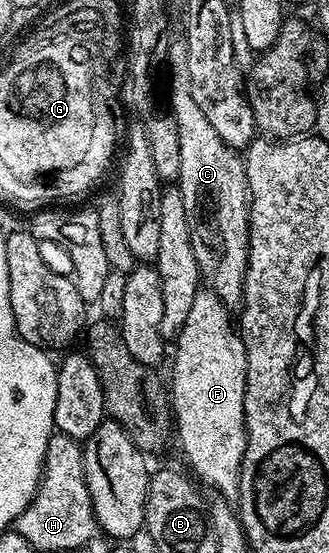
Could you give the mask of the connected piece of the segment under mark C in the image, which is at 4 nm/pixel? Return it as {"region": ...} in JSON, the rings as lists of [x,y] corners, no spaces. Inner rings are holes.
{"region":[[[172,39],[167,45],[167,66],[169,69],[169,99],[171,113],[177,118],[177,134],[181,134],[181,170],[177,187],[187,211],[187,221],[191,227],[193,254],[197,254],[197,266],[202,283],[221,298],[228,306],[243,303],[243,279],[247,273],[249,258],[249,238],[251,237],[251,191],[247,185],[247,165],[244,157],[236,149],[225,146],[213,130],[213,125],[205,118],[193,99],[189,86],[189,58],[186,39]]]}

